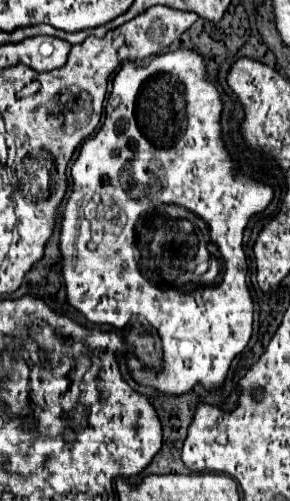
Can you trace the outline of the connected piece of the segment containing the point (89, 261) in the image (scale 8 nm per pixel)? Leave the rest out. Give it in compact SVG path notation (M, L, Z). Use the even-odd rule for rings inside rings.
M175 50L175 52L159 54L157 58L153 58L149 62L149 66L135 66L133 62L125 62L121 66L121 70L117 72L115 80L113 80L113 90L111 90L107 106L105 106L103 126L99 128L99 132L95 132L89 140L83 142L83 146L79 150L79 158L71 166L73 192L71 192L71 196L65 204L63 224L61 224L61 254L63 254L63 276L65 276L65 286L67 286L67 300L73 308L83 312L87 316L87 320L93 320L97 324L111 324L115 328L123 328L133 314L145 316L147 322L151 326L155 326L159 336L161 336L165 366L159 374L153 374L149 370L143 370L137 360L129 360L127 364L129 364L129 370L131 370L131 374L137 382L149 384L149 386L153 386L153 388L157 388L165 394L185 394L185 392L193 390L193 386L197 382L203 384L205 388L221 386L223 380L225 380L225 374L229 370L231 360L235 358L235 354L239 354L247 346L247 342L251 338L251 330L253 330L253 300L251 300L251 294L249 294L249 288L247 288L247 282L245 282L247 264L245 264L245 254L243 254L243 230L245 230L249 218L255 212L261 212L261 210L267 208L267 204L273 198L273 190L269 186L261 184L261 182L255 182L255 180L247 178L247 176L237 176L235 174L235 164L227 156L227 150L221 142L219 114L221 114L221 98L219 98L217 88L211 86L205 80L205 62L199 54L195 54L191 50ZM97 192L113 196L115 204L121 206L121 210L127 214L127 224L117 238L115 236L103 236L103 240L99 244L91 246L89 244L91 242L89 222L83 214L83 208L93 198L93 194L97 194ZM187 214L189 214L189 222L191 222L193 230L185 230L185 226L181 224L181 222L187 222Z

